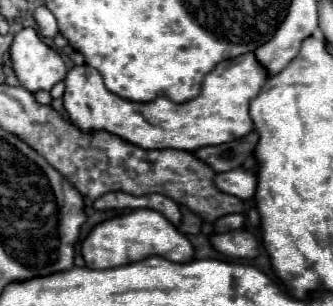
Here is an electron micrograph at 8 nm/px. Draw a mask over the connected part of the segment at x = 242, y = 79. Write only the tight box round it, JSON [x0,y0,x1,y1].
[65,53,267,151]

